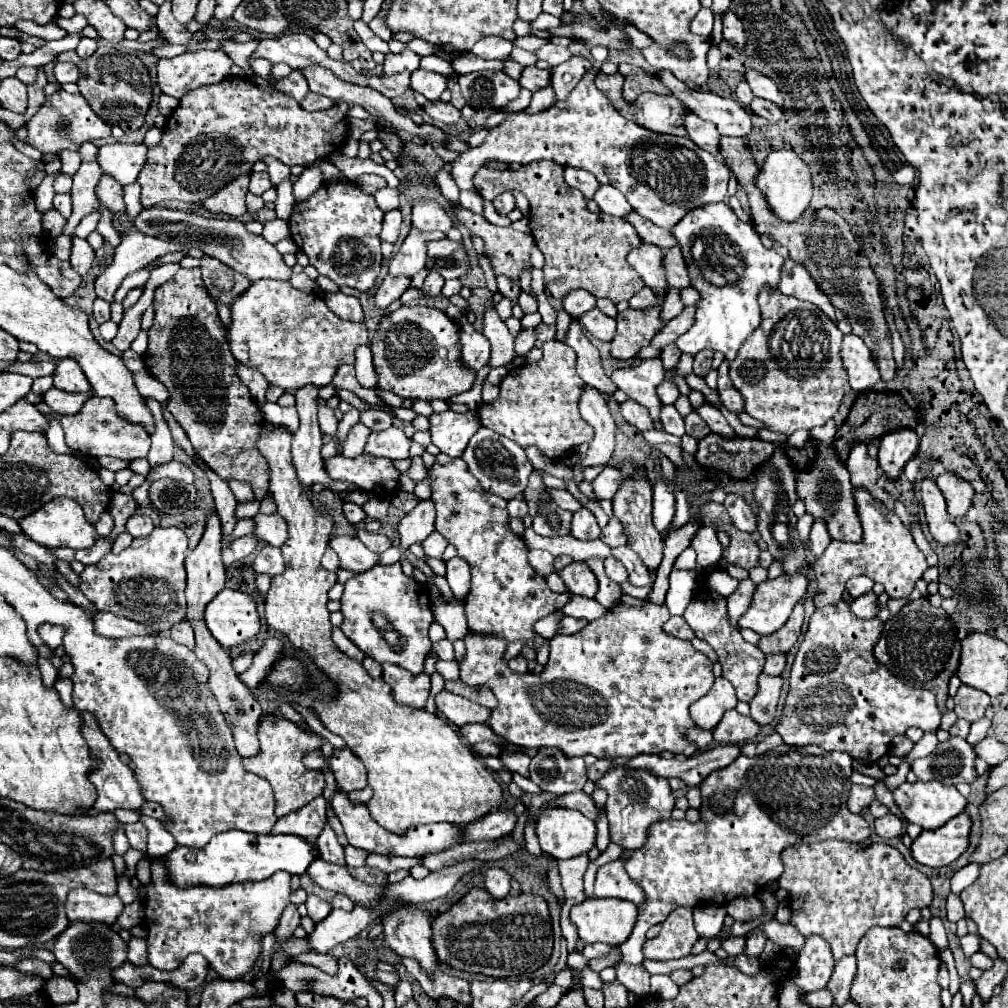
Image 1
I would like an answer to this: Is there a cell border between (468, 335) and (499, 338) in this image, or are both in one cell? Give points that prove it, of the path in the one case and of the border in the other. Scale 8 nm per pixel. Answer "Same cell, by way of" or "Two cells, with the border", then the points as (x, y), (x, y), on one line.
Two cells, with the border (482, 332), (482, 334), (486, 336), (486, 338), (490, 341), (491, 344), (491, 356), (490, 361), (487, 364)

